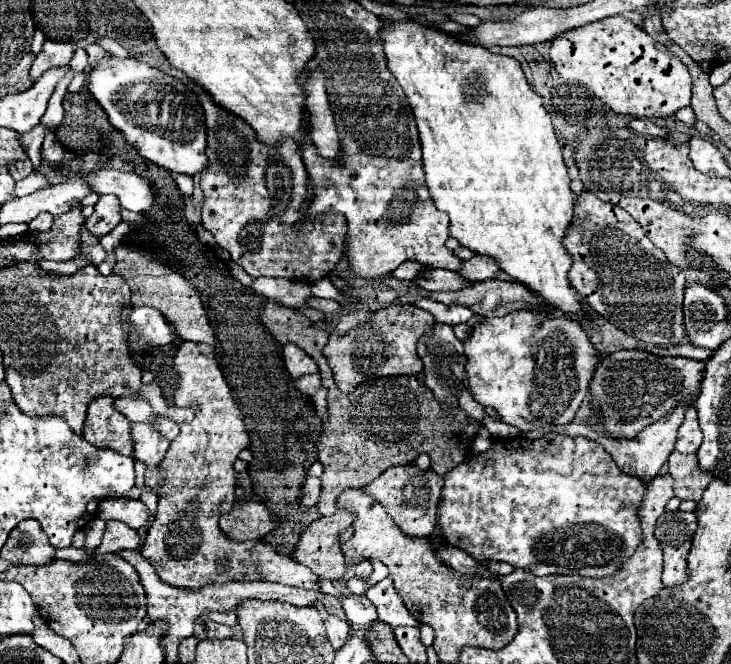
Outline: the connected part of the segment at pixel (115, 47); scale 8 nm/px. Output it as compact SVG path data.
M100 37L96 43L98 43L100 47L104 47L106 51L114 53L114 55L116 55L116 57L120 57L120 59L122 59L122 57L130 57L130 55L128 55L128 51L126 51L126 49L124 49L124 47L122 47L118 41L114 41L114 39L108 39L108 37Z

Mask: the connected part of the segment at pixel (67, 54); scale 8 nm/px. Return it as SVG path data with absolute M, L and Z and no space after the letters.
M46 39L42 51L36 55L32 69L30 69L30 77L32 83L44 75L44 71L52 69L52 67L60 67L60 65L68 65L70 59L74 55L74 45L66 43L66 41L52 41Z

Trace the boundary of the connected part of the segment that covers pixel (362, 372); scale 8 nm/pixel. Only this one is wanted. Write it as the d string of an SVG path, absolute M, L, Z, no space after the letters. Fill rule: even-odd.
M390 305L376 311L370 319L362 321L358 327L350 329L344 335L330 335L322 353L328 359L328 365L334 373L336 387L348 395L360 383L372 377L400 377L416 375L422 371L422 361L416 355L416 341L420 333L426 333L434 317L414 305Z

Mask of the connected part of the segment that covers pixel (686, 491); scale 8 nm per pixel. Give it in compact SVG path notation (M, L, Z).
M675 450L668 459L668 467L670 467L670 475L674 477L676 497L680 497L684 501L692 499L698 503L704 489L710 485L713 475L698 471L696 454L684 455Z

